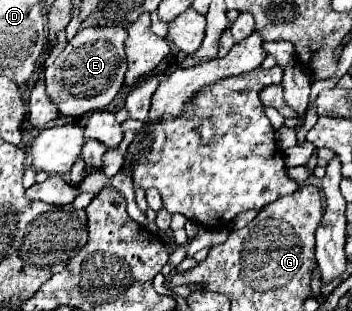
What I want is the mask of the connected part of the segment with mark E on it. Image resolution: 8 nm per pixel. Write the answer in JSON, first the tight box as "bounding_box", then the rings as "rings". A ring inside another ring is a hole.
{"bounding_box":[45,24,127,116],"rings":[[[123,24],[81,28],[73,40],[67,42],[57,60],[45,68],[47,96],[59,108],[61,116],[83,116],[85,112],[103,110],[117,96],[127,70],[123,48],[125,38],[127,28],[123,28]]]}

